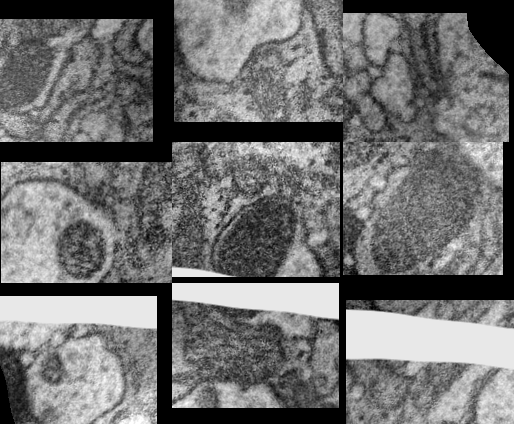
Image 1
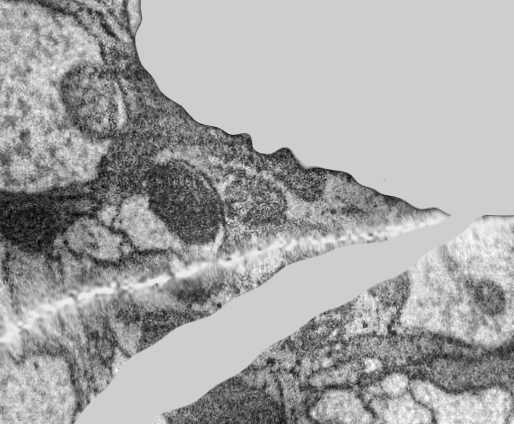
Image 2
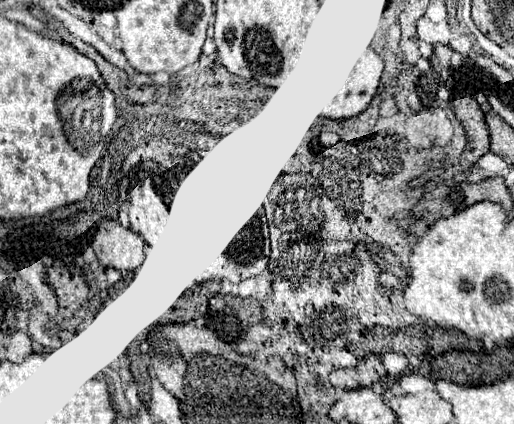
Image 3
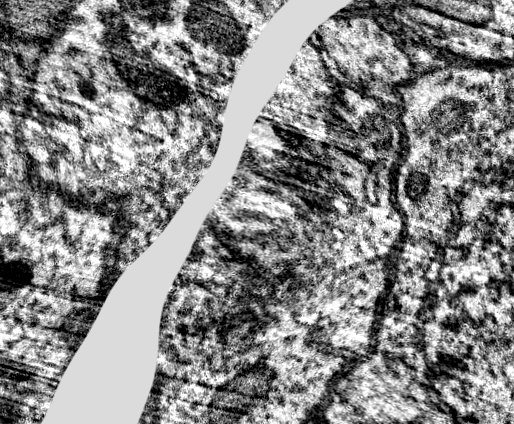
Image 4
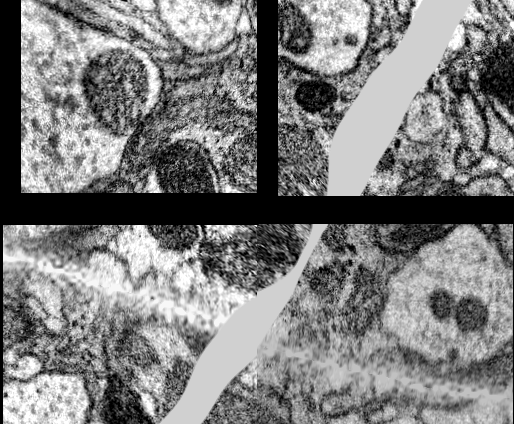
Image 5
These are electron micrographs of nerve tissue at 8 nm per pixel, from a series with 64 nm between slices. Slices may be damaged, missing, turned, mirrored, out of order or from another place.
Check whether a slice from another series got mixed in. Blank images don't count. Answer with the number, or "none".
4

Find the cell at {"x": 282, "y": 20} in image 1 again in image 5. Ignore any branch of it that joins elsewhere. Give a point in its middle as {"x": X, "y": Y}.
{"x": 454, "y": 296}

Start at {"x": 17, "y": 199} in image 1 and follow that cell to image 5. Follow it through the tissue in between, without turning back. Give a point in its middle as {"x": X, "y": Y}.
{"x": 297, "y": 0}

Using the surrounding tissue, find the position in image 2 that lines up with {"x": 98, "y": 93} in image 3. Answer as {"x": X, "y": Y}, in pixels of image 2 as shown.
{"x": 111, "y": 83}

